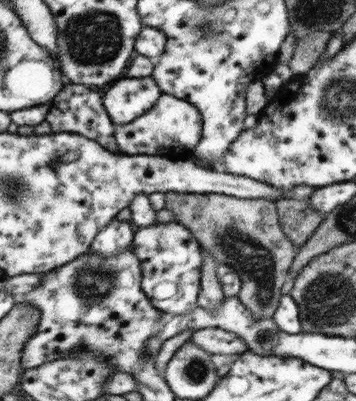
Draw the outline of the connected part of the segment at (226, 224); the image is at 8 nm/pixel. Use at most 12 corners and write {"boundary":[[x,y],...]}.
{"boundary":[[168,192],[165,208],[272,318],[298,250],[275,202]]}

